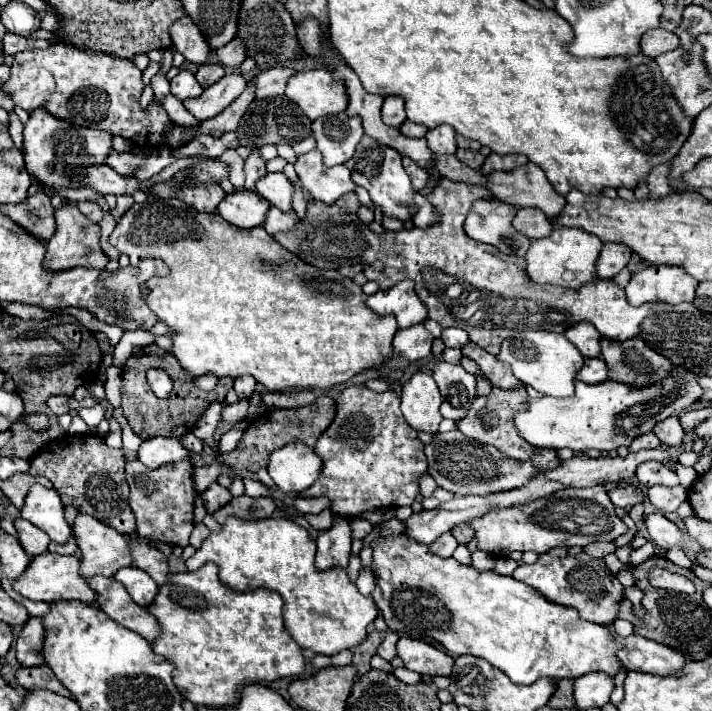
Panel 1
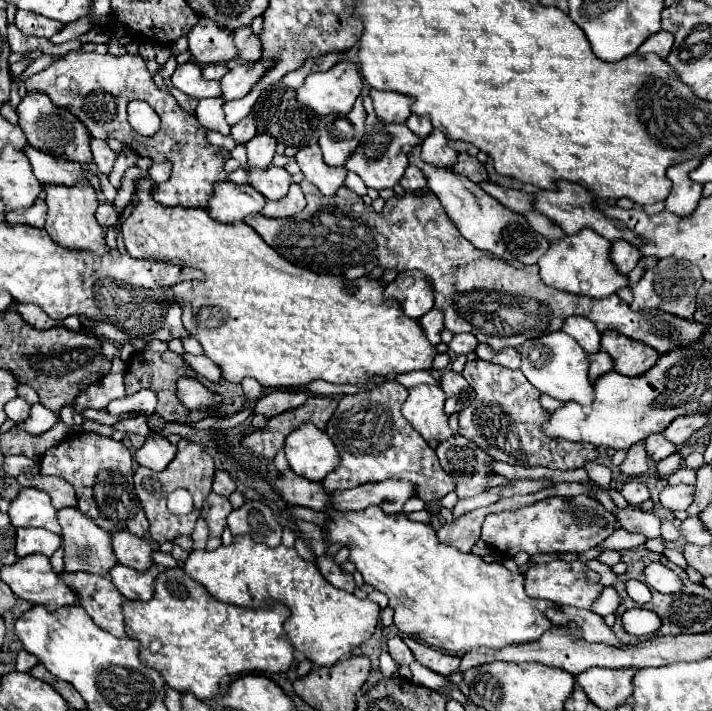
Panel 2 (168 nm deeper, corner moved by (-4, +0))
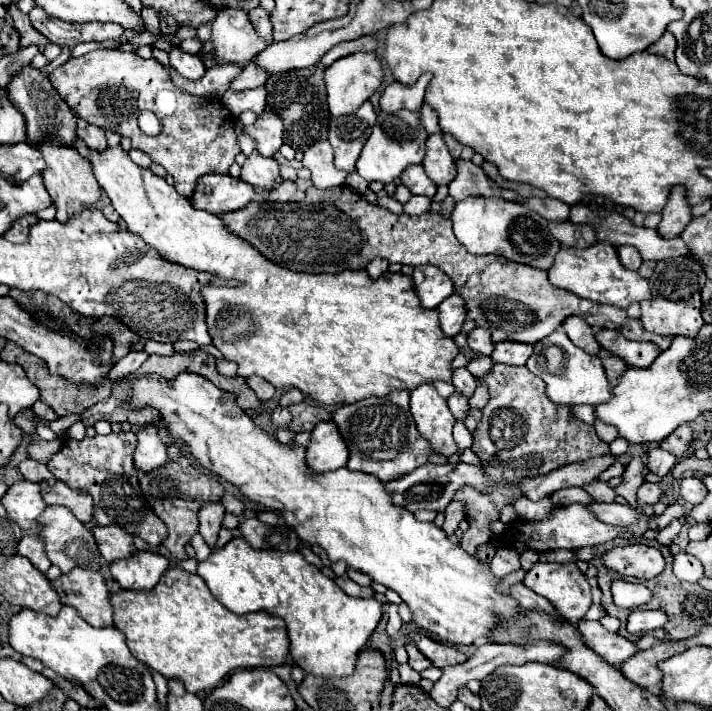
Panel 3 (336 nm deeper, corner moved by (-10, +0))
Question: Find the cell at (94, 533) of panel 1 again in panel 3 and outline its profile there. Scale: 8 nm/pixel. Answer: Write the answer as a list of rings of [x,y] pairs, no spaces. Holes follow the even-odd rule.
[[[60,505],[48,507],[44,511],[44,519],[40,519],[40,523],[44,523],[44,531],[40,533],[40,537],[46,543],[46,553],[48,553],[48,559],[52,561],[52,565],[58,565],[62,569],[62,573],[72,571],[74,567],[88,569],[88,571],[100,571],[102,555],[98,551],[98,543],[92,535],[92,529],[86,523],[82,523],[80,519],[76,519],[76,515],[68,507],[60,507]]]

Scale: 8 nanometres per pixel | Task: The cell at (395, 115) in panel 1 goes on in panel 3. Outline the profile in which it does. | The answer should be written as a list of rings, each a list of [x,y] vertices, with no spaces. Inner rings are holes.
[[[422,75],[412,87],[404,87],[402,83],[390,83],[384,93],[380,95],[380,107],[386,113],[396,113],[400,109],[420,111],[424,101],[426,85],[430,83],[432,75]]]

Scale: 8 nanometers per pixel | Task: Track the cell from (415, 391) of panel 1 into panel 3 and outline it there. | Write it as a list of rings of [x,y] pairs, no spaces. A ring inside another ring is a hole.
[[[430,383],[410,391],[410,411],[420,435],[430,441],[436,453],[450,457],[458,451],[452,439],[452,425],[456,419],[452,417],[446,399],[440,397]]]

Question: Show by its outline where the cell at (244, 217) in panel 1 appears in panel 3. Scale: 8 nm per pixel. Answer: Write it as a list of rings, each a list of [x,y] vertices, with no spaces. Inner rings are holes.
[[[204,175],[196,187],[196,195],[192,195],[192,201],[196,207],[212,213],[212,215],[224,215],[228,211],[238,211],[252,203],[256,197],[256,191],[252,185],[234,179],[230,175]]]

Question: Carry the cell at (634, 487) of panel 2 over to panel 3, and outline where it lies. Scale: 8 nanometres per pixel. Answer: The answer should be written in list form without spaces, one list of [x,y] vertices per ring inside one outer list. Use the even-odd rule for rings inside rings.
[[[642,483],[640,489],[638,489],[638,503],[640,505],[646,505],[646,503],[654,505],[654,503],[658,503],[660,493],[662,493],[660,485],[656,485],[656,483]]]

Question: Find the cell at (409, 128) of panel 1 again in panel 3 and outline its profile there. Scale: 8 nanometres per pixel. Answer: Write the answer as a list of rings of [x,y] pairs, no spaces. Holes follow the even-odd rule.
[[[422,105],[422,109],[420,109],[420,121],[422,121],[422,125],[424,125],[424,129],[426,129],[426,133],[428,135],[432,135],[432,133],[440,133],[440,127],[438,127],[438,115],[436,115],[436,111],[430,107],[430,105]]]

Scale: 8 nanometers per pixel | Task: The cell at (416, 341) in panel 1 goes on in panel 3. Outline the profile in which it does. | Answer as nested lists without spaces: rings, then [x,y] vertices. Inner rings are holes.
[[[450,295],[448,299],[444,299],[438,307],[438,319],[440,319],[440,329],[446,337],[454,337],[460,333],[464,317],[466,317],[466,309],[464,309],[464,299],[460,299],[458,295]]]

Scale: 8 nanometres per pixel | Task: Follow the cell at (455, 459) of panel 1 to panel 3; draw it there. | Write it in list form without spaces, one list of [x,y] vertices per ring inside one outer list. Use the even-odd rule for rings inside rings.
[[[452,501],[448,507],[446,507],[446,521],[442,525],[442,529],[452,535],[456,529],[458,529],[458,523],[464,519],[464,503],[462,501]]]

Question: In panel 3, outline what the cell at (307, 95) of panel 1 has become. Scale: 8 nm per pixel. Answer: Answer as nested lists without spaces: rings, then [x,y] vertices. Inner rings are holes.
[[[352,53],[336,63],[332,63],[324,71],[324,85],[326,85],[326,103],[334,117],[356,113],[356,109],[370,99],[370,95],[382,83],[382,65],[374,53]]]

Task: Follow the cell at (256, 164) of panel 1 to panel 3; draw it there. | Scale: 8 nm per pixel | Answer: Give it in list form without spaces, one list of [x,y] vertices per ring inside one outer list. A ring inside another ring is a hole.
[[[268,109],[256,119],[254,125],[250,125],[248,133],[256,141],[256,151],[264,157],[272,157],[282,145],[282,123]]]

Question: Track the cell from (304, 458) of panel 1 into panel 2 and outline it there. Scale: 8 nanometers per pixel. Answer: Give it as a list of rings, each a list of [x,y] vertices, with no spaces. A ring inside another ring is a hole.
[[[306,423],[292,431],[284,445],[290,469],[308,481],[322,481],[334,467],[338,467],[340,453],[326,435],[326,431]]]

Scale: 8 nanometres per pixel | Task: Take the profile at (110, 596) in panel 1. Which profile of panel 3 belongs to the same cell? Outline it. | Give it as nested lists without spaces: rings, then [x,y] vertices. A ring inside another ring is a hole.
[[[72,569],[52,581],[64,605],[76,607],[80,617],[92,627],[112,627],[114,607],[110,601],[110,591],[100,573]]]

